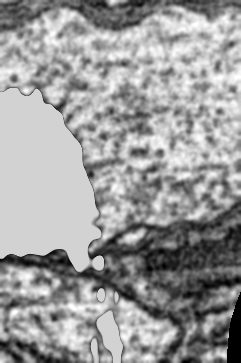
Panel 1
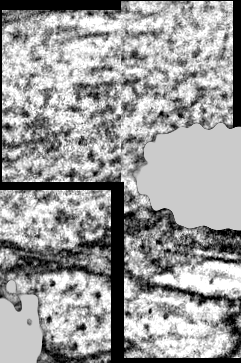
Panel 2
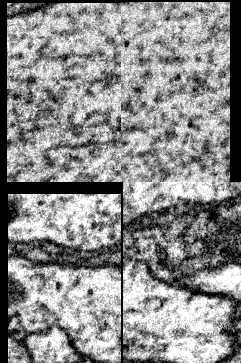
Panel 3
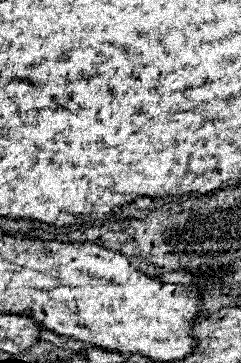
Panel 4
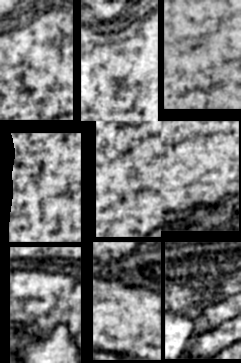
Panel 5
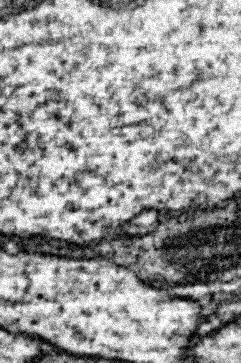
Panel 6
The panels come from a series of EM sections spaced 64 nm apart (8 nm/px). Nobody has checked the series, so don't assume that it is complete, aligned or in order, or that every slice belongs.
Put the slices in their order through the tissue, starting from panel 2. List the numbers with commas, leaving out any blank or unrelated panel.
2, 3, 4, 6, 1, 5

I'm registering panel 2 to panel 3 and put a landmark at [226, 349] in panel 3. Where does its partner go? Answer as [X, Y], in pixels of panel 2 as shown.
[211, 346]

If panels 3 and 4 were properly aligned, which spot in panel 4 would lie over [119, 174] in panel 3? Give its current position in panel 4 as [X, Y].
[94, 163]

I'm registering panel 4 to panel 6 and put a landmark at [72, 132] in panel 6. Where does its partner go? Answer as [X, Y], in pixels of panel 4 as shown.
[67, 114]

